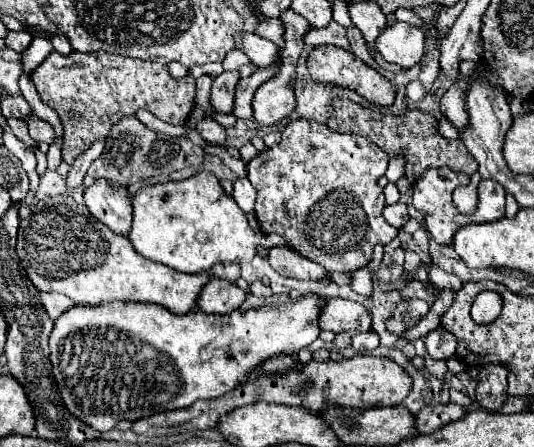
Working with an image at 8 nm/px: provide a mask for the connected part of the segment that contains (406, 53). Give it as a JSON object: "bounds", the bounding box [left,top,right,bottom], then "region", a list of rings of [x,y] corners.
{"bounds":[375,21,425,69],"region":[[[397,21],[377,37],[375,47],[387,63],[409,69],[425,55],[425,35],[419,27]]]}

